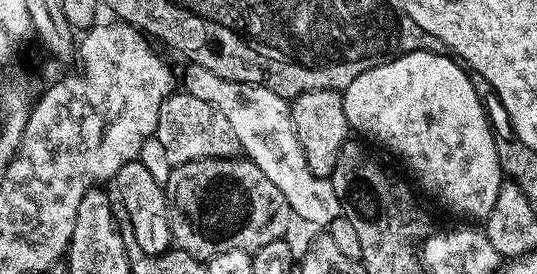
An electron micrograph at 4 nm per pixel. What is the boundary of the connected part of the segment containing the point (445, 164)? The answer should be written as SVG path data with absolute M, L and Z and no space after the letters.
M422 48L362 72L342 91L346 120L353 131L360 130L361 139L376 138L378 145L401 158L434 201L441 202L448 210L457 210L464 218L484 220L494 208L502 185L496 137L480 101L480 91L472 83L472 74L455 57L436 53L444 52Z

